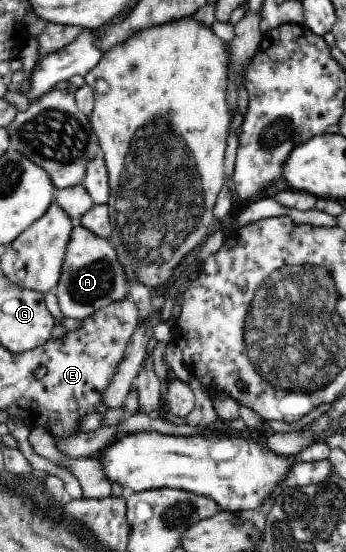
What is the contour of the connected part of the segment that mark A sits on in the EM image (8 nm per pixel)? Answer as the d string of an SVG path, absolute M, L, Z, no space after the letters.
M79 225L71 231L57 284L57 299L63 317L83 320L113 302L125 299L129 285L117 261L115 249L108 239Z

